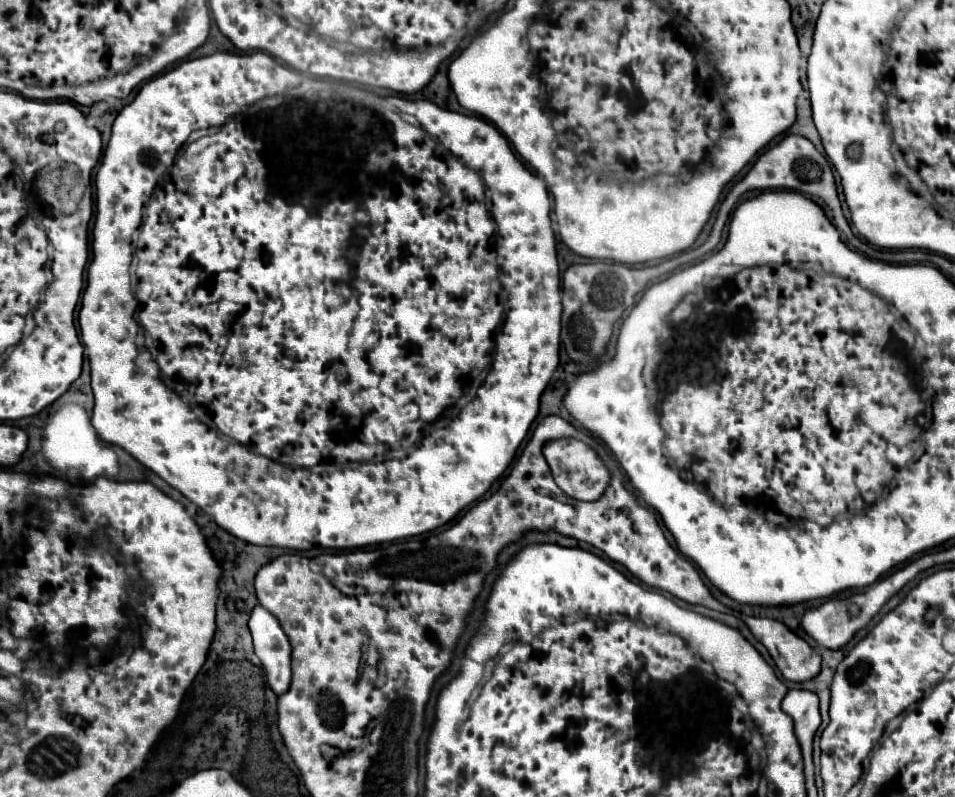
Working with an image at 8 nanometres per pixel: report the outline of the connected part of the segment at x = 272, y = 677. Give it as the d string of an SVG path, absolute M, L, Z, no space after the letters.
M256 605L250 615L250 631L254 637L254 651L264 665L266 681L276 695L282 695L290 687L290 655L292 647L282 631L278 619L262 605Z

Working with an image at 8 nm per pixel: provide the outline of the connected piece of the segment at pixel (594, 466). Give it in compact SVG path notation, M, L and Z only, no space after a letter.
M570 437L548 441L544 445L544 457L552 469L556 485L572 499L596 501L596 497L604 495L604 489L608 487L608 481L610 481L610 471L606 469L604 461L596 455L596 451L584 441L570 439Z

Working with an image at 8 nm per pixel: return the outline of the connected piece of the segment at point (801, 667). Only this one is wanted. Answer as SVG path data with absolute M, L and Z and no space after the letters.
M746 617L746 625L752 635L768 649L784 679L804 683L820 673L822 657L784 623L774 619Z

